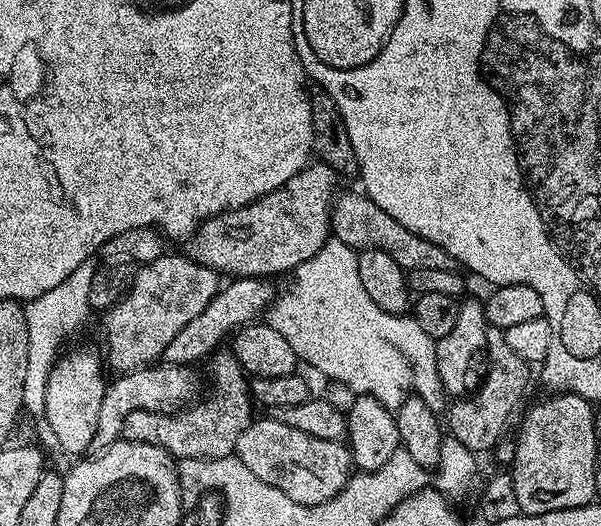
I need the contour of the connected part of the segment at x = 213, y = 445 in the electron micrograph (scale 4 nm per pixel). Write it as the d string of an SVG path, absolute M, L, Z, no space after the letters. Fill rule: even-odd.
M231 351L217 352L211 358L212 390L208 398L179 409L177 413L147 413L134 411L126 415L120 424L123 440L134 443L150 443L164 450L173 459L185 457L230 457L236 452L242 431L254 420L253 396L250 392L250 377L244 372L240 360Z

